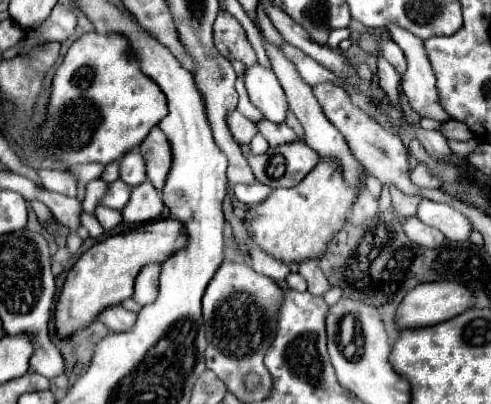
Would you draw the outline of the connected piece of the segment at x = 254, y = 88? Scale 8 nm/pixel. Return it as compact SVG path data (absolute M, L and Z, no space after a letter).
M262 65L248 67L244 73L244 83L248 89L250 101L264 113L268 121L272 123L286 121L288 101L272 69L264 69Z

